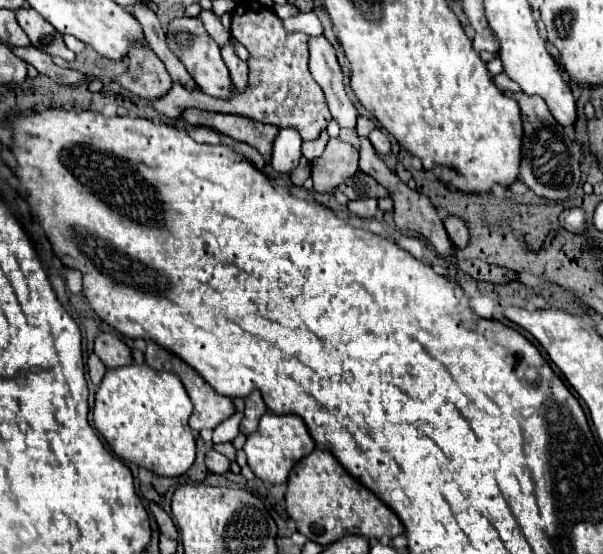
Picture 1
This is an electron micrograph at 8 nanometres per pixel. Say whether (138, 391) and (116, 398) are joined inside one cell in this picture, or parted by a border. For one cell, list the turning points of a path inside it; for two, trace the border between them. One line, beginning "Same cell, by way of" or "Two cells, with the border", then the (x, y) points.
Same cell, by way of (129, 396)

